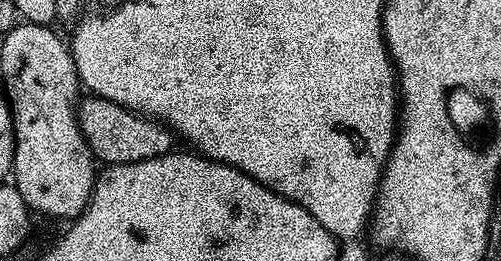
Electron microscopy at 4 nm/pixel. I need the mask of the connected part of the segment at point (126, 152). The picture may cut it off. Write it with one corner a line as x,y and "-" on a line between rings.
89,93
78,102
76,108
79,129
89,142
94,160
101,162
102,159
102,164
147,161
156,155
170,154
174,150
175,136
164,123
115,105
115,101
107,101
103,97

